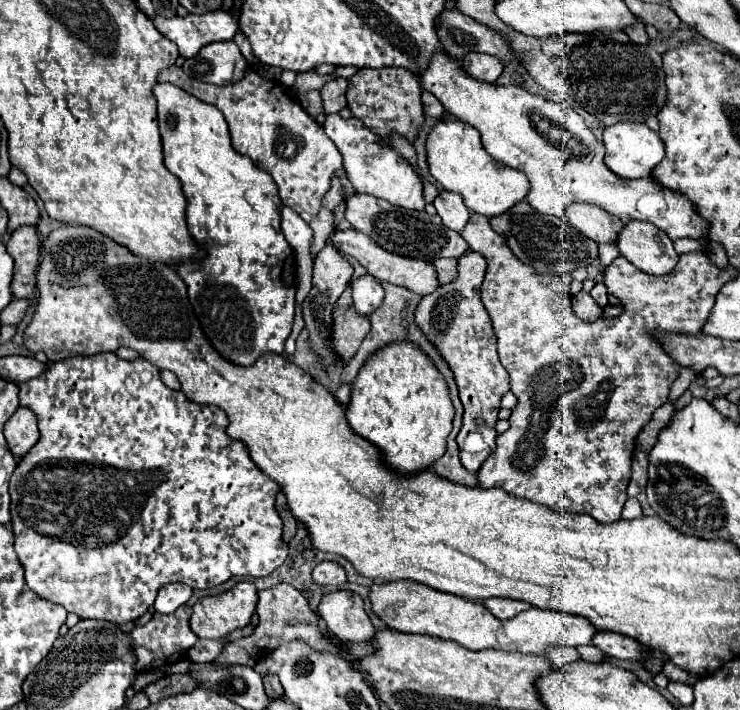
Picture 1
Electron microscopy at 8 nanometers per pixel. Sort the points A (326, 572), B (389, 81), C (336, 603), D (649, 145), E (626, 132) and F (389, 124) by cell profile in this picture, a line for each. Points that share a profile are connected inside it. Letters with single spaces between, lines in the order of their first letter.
A
B F
C
D E

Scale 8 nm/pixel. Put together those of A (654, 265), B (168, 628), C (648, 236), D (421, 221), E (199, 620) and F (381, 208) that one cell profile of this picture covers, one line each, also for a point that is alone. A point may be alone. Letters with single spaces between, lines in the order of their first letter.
A C
B
D F
E

